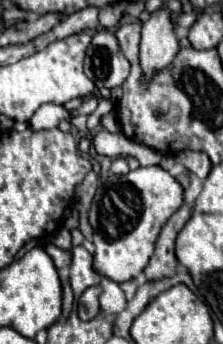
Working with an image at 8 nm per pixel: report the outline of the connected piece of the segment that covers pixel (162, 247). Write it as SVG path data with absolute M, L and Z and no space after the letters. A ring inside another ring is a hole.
M183 203L165 223L165 227L159 233L159 239L155 243L155 253L149 261L149 265L145 267L145 275L149 281L155 279L163 279L163 277L171 277L173 269L177 265L177 257L175 257L175 239L177 233L183 229L183 225L189 221L191 217L191 207L187 203Z

